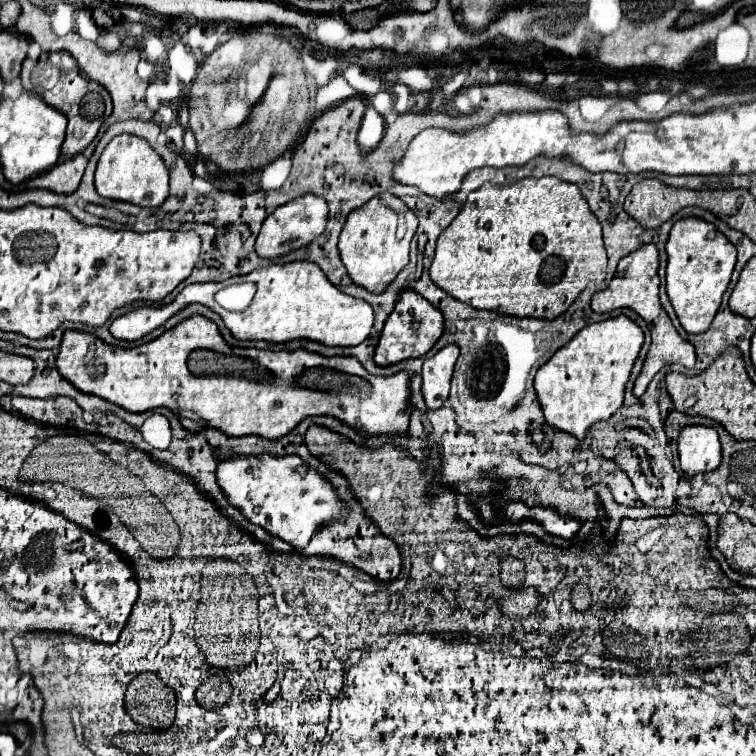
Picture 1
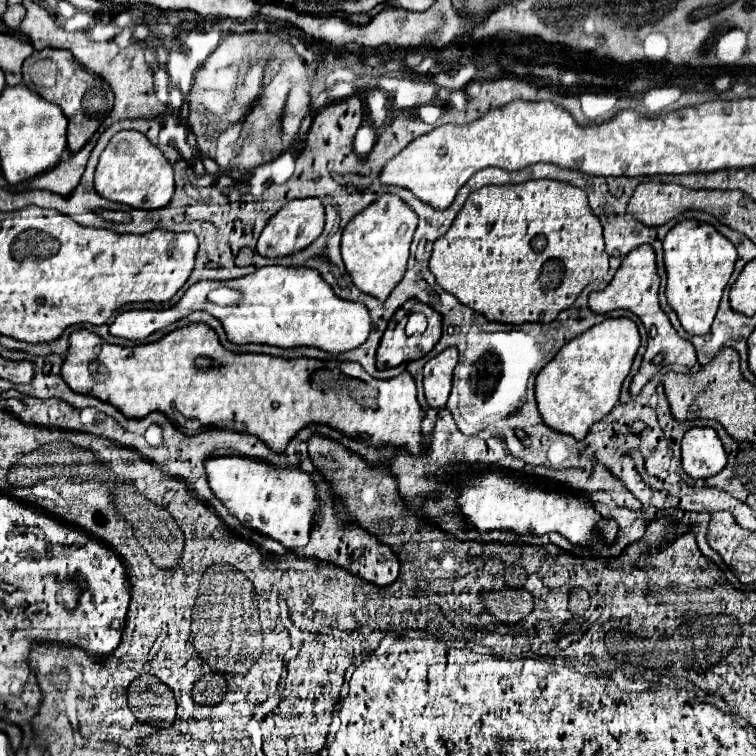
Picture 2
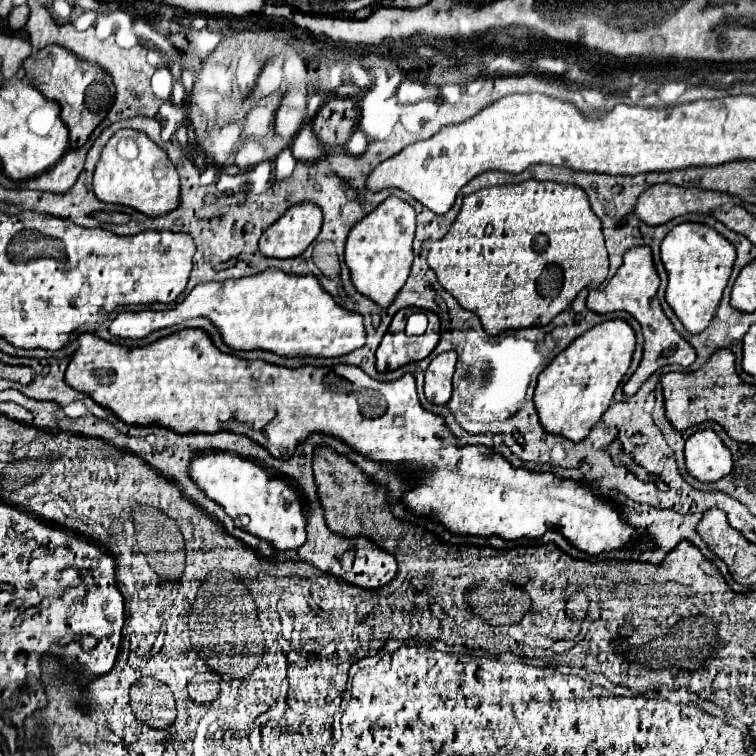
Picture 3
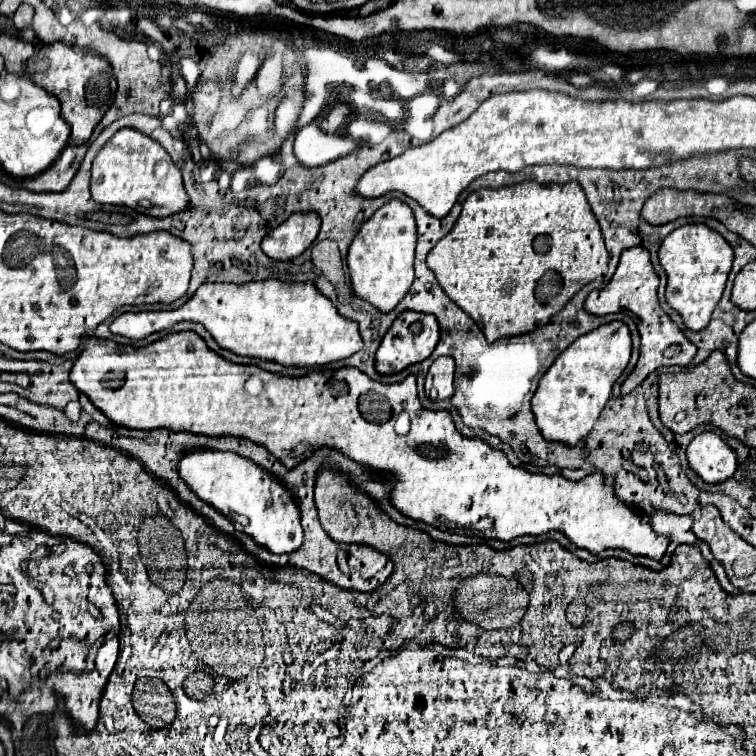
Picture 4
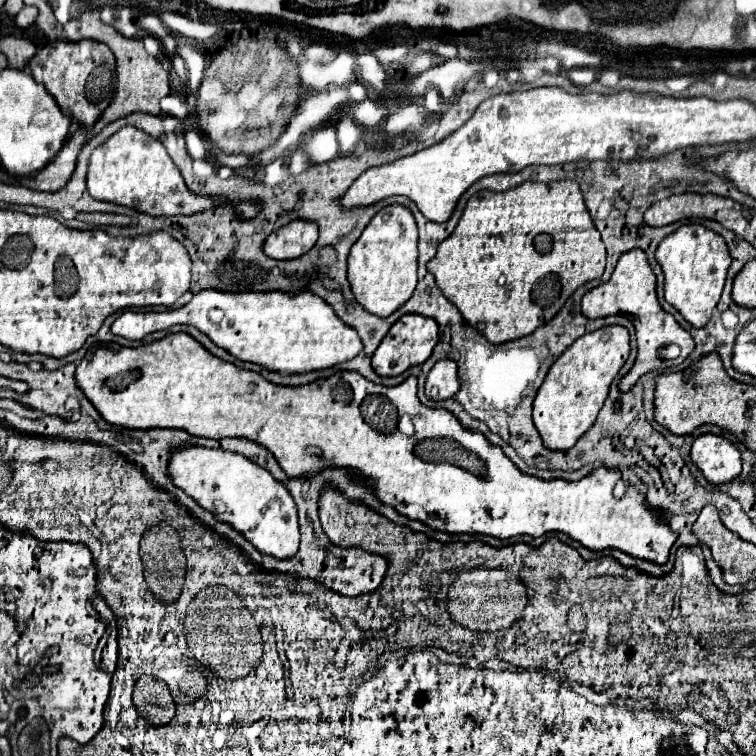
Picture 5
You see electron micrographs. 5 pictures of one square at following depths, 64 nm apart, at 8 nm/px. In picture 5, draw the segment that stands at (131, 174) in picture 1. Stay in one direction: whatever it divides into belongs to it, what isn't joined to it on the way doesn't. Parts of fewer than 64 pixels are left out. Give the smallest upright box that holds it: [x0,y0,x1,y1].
[86,126,218,216]

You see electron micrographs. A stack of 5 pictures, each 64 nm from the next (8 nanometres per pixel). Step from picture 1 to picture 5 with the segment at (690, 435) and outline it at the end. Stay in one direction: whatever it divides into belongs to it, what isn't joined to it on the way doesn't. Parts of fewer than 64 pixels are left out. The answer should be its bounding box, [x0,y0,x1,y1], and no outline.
[690,434,742,484]

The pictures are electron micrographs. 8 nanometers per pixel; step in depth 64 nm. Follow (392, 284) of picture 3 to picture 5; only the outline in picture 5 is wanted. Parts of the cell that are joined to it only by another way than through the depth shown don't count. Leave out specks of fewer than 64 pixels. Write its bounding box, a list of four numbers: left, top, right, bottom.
[348,204,418,316]

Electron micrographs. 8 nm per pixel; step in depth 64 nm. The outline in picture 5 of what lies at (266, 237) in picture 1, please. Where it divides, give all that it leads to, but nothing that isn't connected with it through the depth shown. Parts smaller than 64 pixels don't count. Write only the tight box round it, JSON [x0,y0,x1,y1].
[264,220,318,260]

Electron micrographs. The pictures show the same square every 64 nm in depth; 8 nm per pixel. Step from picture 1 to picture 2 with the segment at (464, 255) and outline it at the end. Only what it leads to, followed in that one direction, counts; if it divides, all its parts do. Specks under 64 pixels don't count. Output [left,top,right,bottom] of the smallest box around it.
[430,180,608,324]

